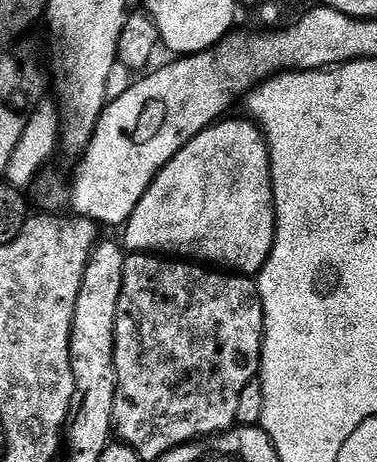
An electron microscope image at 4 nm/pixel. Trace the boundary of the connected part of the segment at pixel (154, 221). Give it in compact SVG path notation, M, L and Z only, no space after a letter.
M224 118L206 128L201 134L197 134L171 161L160 170L155 181L149 186L149 190L137 202L133 214L127 219L125 231L121 237L121 243L131 254L183 254L187 252L186 259L191 262L202 262L207 266L222 266L232 273L240 276L258 277L260 270L265 266L269 254L273 250L275 241L275 195L273 194L273 182L271 181L271 151L267 148L267 137L263 135L263 129L258 123L250 119L231 120Z

